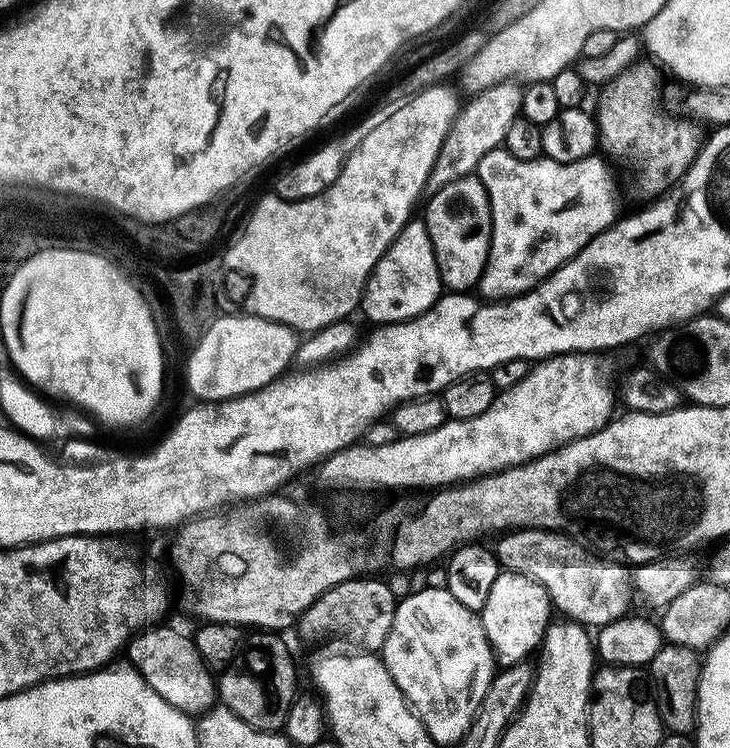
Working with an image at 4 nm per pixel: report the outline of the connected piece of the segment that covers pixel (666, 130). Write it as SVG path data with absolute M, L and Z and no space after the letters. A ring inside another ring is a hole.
M637 59L604 84L599 89L600 101L594 107L599 151L613 165L616 163L624 168L625 174L632 179L633 194L644 200L640 202L655 201L679 184L688 167L696 161L706 139L695 119L687 115L671 116L664 109L660 101L661 69L651 59L648 60Z

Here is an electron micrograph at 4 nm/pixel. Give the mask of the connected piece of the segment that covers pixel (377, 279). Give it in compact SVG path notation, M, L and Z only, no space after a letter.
M412 218L384 251L380 261L373 266L364 284L364 294L358 308L361 313L364 311L366 319L373 320L373 325L396 324L400 320L412 320L422 314L441 295L442 285L430 234L423 219Z

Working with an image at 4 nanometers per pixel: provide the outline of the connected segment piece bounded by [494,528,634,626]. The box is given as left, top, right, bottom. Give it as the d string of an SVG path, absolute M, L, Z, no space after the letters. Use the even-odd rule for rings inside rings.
M520 528L508 533L494 544L501 569L521 572L543 586L552 600L553 609L561 617L585 626L603 626L629 615L634 597L633 573L612 560L588 556L588 552L562 531L547 528Z

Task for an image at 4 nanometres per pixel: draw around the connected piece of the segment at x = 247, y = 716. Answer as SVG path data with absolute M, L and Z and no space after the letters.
M260 630L256 636L245 635L243 651L237 655L234 666L229 666L218 676L218 700L242 722L254 726L257 732L280 732L288 720L288 711L298 695L296 689L296 664L283 635L272 630Z

